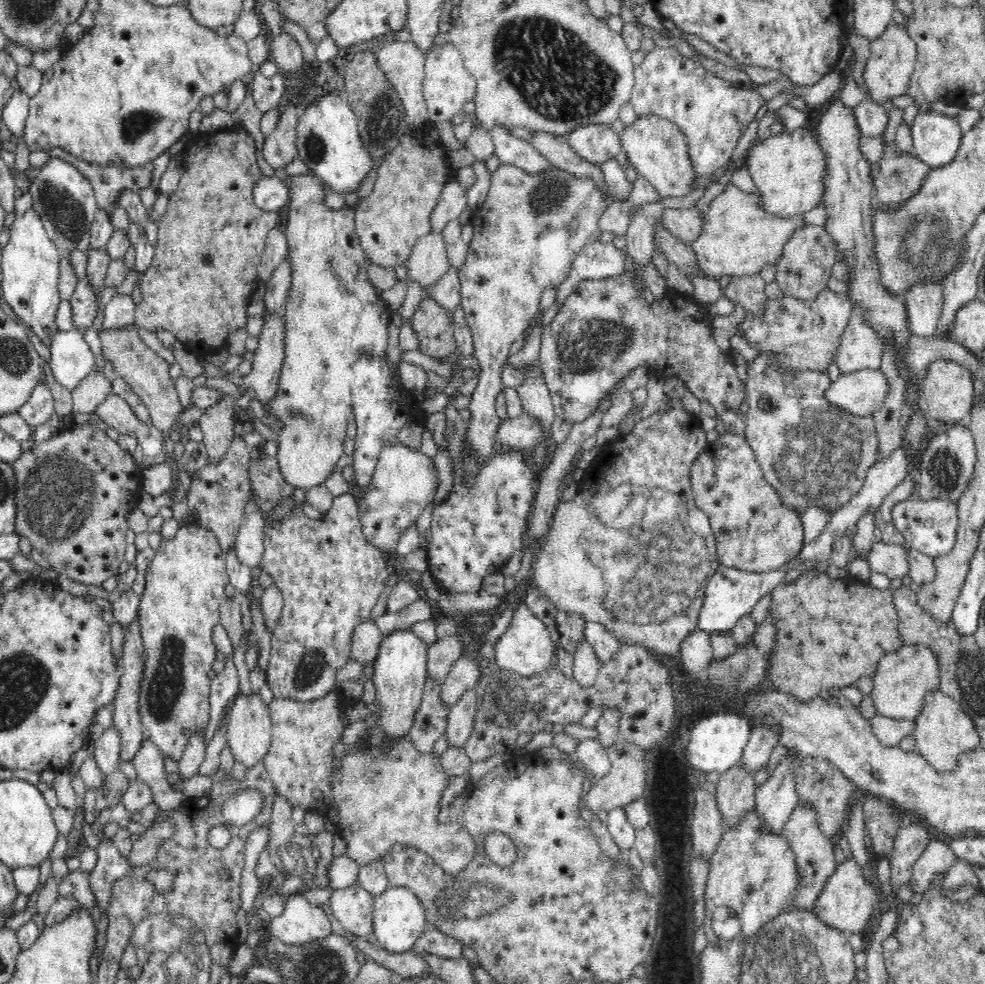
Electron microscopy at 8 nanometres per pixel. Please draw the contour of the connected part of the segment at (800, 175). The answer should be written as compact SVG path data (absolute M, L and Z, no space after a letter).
M800 127L794 131L783 132L753 142L748 156L743 160L756 187L760 207L770 215L793 217L822 204L823 184L821 174L824 173L825 156L817 138Z

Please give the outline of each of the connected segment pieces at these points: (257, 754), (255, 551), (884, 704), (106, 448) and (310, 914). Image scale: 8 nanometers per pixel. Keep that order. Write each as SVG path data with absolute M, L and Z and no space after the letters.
M258 693L237 697L226 725L226 740L238 762L249 770L263 760L272 742L272 719Z
M251 491L245 505L243 523L237 533L235 548L238 561L252 568L264 555L262 516L257 506L253 504Z
M903 645L896 652L889 652L877 661L873 688L869 692L877 713L896 720L916 720L924 704L924 696L940 690L940 672L936 658L924 645Z
M68 424L67 427L60 428L56 435L49 440L44 440L33 450L24 451L18 460L13 464L14 479L16 479L16 491L14 500L16 501L16 530L20 536L26 536L34 548L38 548L42 555L50 563L52 570L57 574L66 574L72 580L82 582L82 584L94 584L102 587L102 583L110 576L118 575L122 560L127 552L126 534L128 532L127 515L137 504L138 497L142 490L142 478L144 469L140 468L128 452L121 449L112 440L112 436L107 436L104 428L96 428L96 424Z
M298 893L290 895L290 897L285 900L283 912L273 917L270 921L272 922L270 926L271 936L278 938L280 943L288 945L296 945L298 947L306 945L308 947L308 944L314 945L320 942L322 938L333 935L330 920L324 913L324 910L318 906L313 906L306 897Z

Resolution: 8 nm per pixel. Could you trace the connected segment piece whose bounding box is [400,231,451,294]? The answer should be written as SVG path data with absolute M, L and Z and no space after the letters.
M431 231L421 236L412 246L406 266L400 271L400 279L406 286L415 280L425 294L425 290L450 269L447 254L441 231Z

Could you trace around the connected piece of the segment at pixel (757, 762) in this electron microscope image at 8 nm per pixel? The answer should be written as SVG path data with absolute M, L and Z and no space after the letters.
M768 726L751 727L751 733L742 752L742 760L738 765L752 773L756 773L769 762L769 753L778 745L777 732Z

